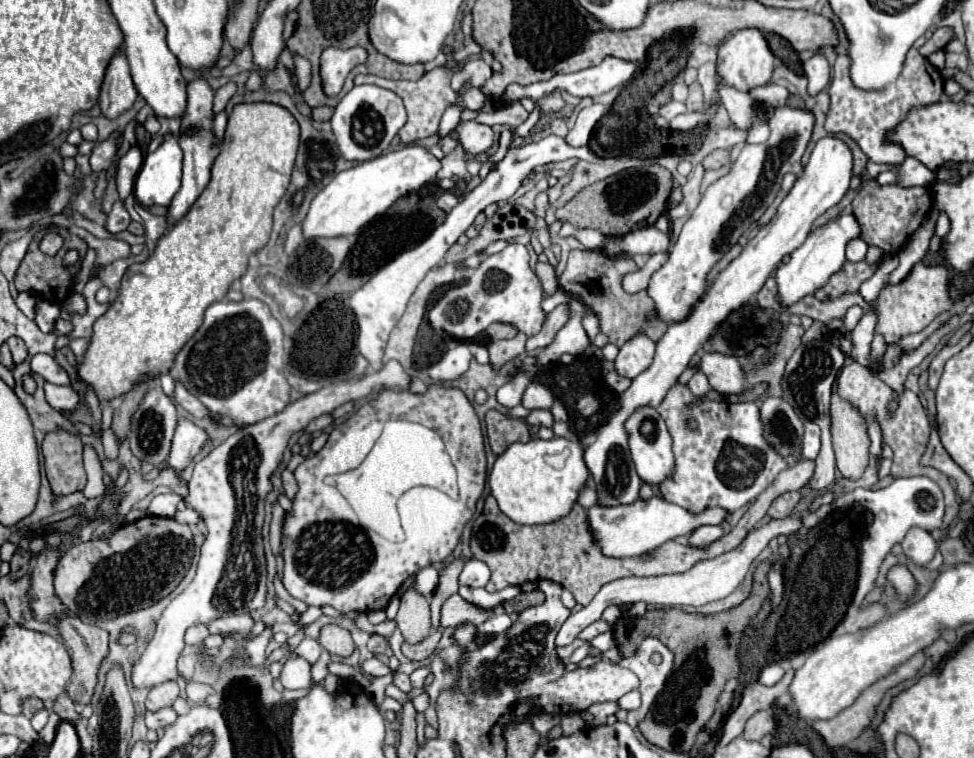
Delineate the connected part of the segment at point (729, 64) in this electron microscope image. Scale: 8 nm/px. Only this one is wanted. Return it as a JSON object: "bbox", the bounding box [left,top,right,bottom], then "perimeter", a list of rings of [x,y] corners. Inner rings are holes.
{"bbox":[717,30,775,92],"perimeter":[[[739,30],[731,38],[723,40],[719,46],[717,76],[721,78],[721,84],[733,86],[741,92],[749,92],[757,86],[765,86],[771,80],[773,62],[775,62],[775,56],[771,54],[761,30]]]}

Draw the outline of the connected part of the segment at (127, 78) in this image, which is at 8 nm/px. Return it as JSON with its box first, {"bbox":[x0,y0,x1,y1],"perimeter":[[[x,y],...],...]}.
{"bbox":[99,50,137,118],"perimeter":[[[119,50],[111,58],[105,80],[101,86],[101,96],[99,96],[99,106],[103,110],[103,116],[107,118],[117,118],[121,112],[129,110],[137,98],[137,90],[133,86],[131,74],[129,74],[129,64],[125,58],[125,52]]]}

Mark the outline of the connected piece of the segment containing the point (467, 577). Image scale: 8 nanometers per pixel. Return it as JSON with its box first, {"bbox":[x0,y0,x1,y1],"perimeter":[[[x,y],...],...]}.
{"bbox":[459,558,489,588],"perimeter":[[[471,558],[463,572],[459,574],[459,584],[461,586],[471,586],[471,588],[483,588],[489,582],[489,568],[485,566],[485,562]]]}

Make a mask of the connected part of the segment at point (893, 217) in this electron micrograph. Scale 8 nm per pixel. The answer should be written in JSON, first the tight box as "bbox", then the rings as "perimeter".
{"bbox":[851,180,933,256],"perimeter":[[[867,180],[853,204],[851,214],[855,216],[859,228],[861,228],[861,240],[865,240],[869,246],[877,246],[883,250],[883,256],[897,254],[905,242],[911,238],[911,234],[923,224],[923,220],[933,210],[933,192],[929,186],[915,186],[915,188],[901,188],[901,186],[881,186],[877,180]]]}

